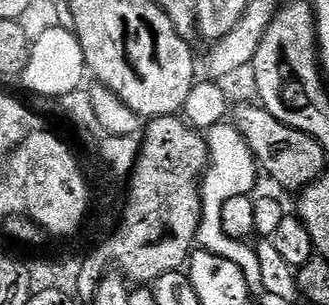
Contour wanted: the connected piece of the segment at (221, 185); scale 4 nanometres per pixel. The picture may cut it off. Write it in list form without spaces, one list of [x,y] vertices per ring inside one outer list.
[[[221,123],[208,130],[210,146],[210,164],[206,166],[206,174],[202,177],[202,218],[198,228],[197,244],[210,253],[222,253],[224,238],[222,235],[222,208],[228,199],[236,199],[236,195],[250,195],[255,192],[254,184],[260,178],[260,166],[254,159],[254,152],[240,135],[233,123]]]

